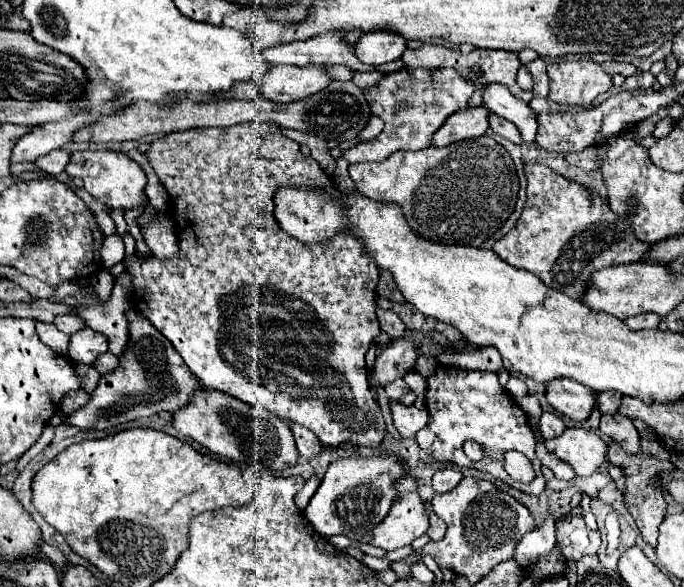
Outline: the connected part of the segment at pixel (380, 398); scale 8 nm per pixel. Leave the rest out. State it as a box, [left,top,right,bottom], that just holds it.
[374,387,401,441]

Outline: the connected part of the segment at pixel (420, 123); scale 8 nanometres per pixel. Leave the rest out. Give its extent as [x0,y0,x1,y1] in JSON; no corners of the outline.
[342,69,474,163]

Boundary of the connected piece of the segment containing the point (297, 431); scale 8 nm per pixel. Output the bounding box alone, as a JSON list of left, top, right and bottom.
[288,423,322,459]

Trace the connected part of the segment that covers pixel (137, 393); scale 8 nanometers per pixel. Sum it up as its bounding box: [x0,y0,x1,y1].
[66,311,204,429]

